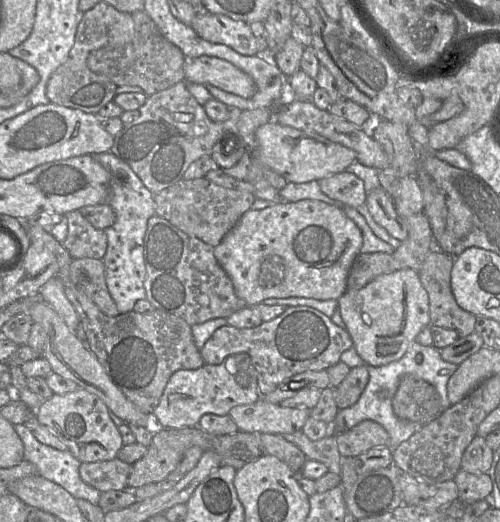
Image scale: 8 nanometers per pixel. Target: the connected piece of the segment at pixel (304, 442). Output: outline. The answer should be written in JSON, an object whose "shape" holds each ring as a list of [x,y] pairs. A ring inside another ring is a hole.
{"shape":[[[302,431],[282,435],[287,441],[298,446],[306,455],[307,459],[324,463],[328,470],[340,476],[341,454],[338,451],[335,436],[326,437],[312,441]]]}

